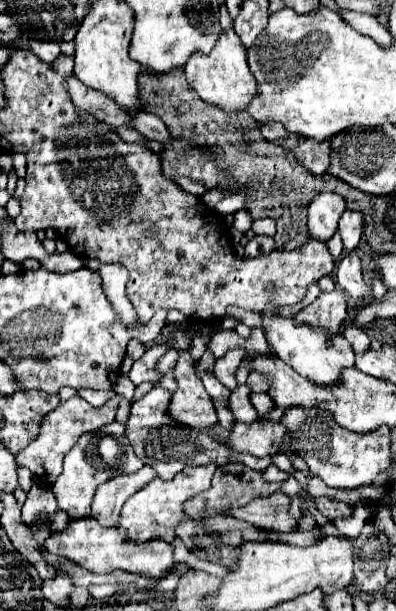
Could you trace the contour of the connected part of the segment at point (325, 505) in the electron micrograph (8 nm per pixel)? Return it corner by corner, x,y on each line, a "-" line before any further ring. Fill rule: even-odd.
315,497
313,499
317,511
327,517
327,519
337,519
337,517
349,517
351,515
351,507
343,501
337,501
333,497

